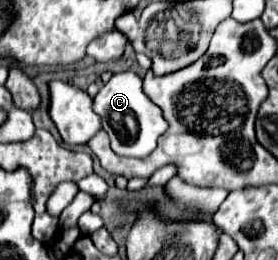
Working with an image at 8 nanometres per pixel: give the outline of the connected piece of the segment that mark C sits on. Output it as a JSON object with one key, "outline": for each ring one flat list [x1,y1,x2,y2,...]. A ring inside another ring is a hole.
{"outline":[[131,70,113,74,111,80,103,84,103,88,97,92,93,100,93,112,101,116,101,126,109,135,111,148,120,156,133,158,149,156,157,146,157,138,167,130,167,122,161,114,161,108,155,106,143,94,141,78],[117,132,129,132,129,141,121,140]]}

